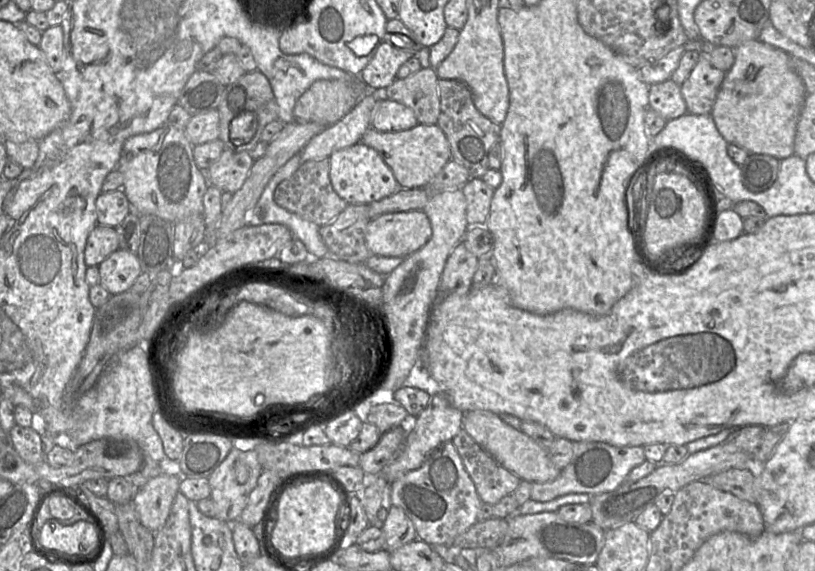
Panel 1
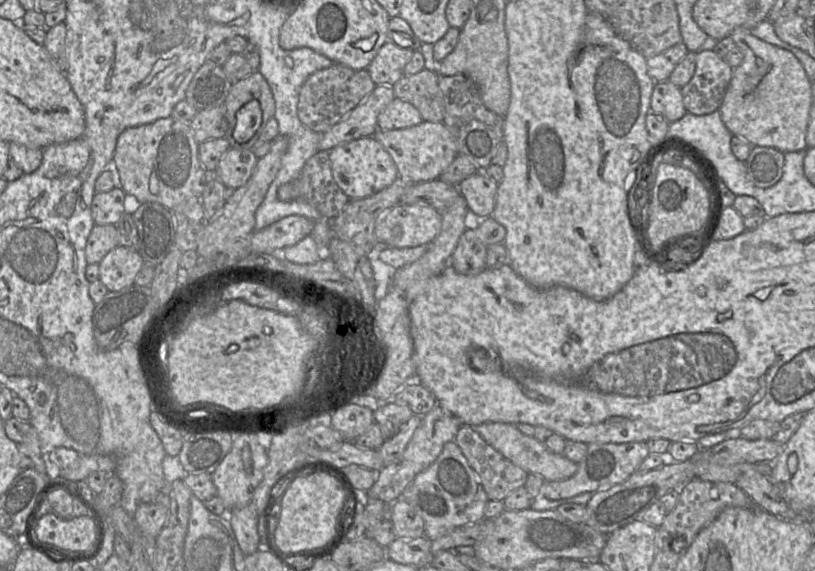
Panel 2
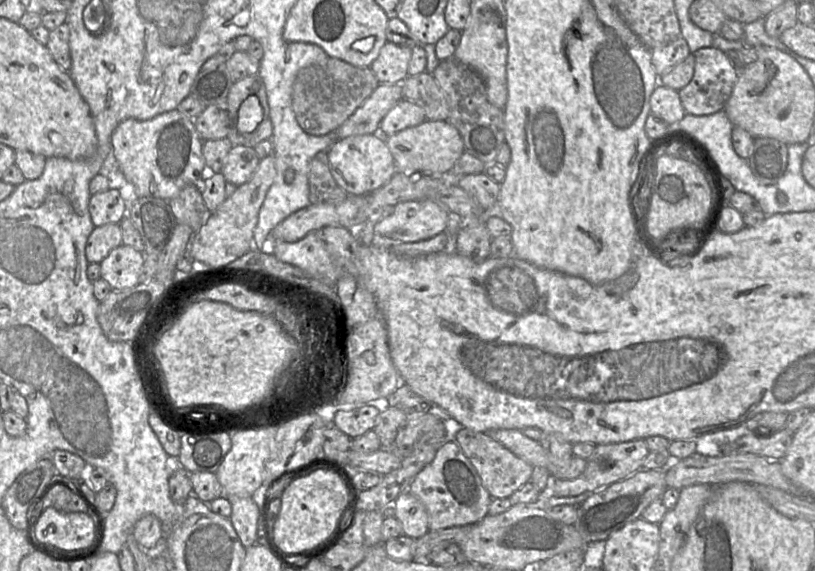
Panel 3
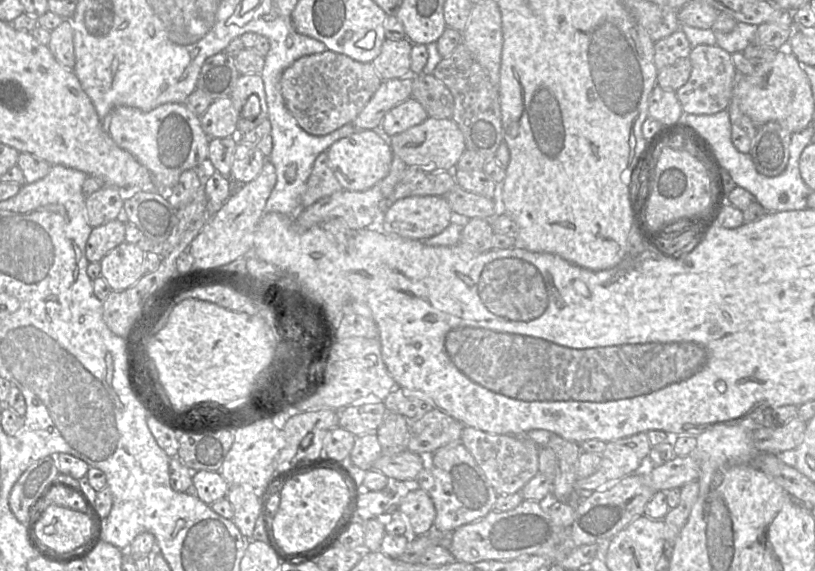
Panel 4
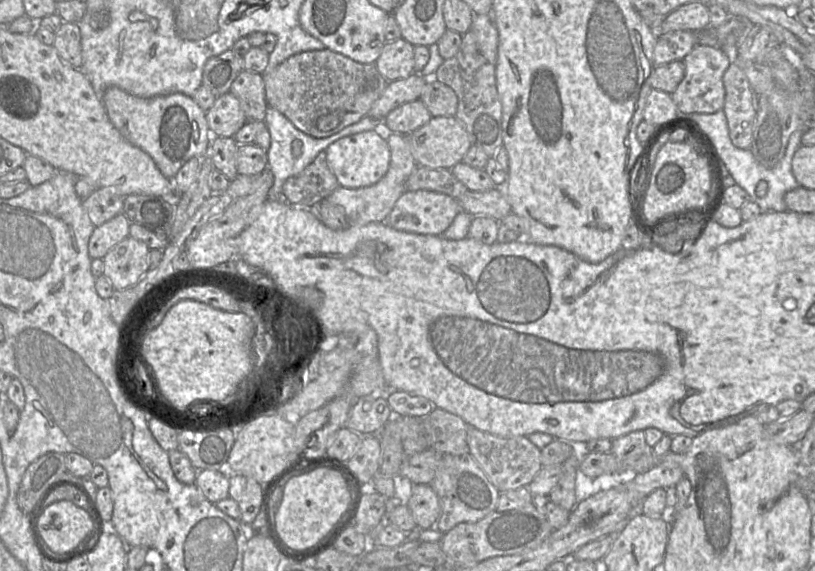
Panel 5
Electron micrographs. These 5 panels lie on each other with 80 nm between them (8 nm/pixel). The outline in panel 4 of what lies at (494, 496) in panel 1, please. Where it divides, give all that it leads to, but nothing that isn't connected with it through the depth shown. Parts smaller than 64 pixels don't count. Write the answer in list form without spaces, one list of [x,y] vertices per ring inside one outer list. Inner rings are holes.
[[[463,427],[461,443],[473,456],[498,496],[520,491],[539,473],[540,447],[527,437],[490,434],[472,427]]]

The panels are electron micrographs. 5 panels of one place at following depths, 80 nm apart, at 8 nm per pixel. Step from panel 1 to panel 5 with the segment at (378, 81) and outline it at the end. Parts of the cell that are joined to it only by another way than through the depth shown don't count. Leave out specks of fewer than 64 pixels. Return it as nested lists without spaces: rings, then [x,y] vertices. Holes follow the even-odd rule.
[[[403,38],[386,42],[375,66],[388,82],[408,77],[414,72],[414,46]]]

